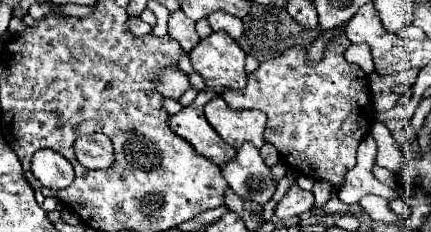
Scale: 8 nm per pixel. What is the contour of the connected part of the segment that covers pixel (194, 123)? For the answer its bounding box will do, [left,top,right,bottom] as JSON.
[170,89,236,167]

